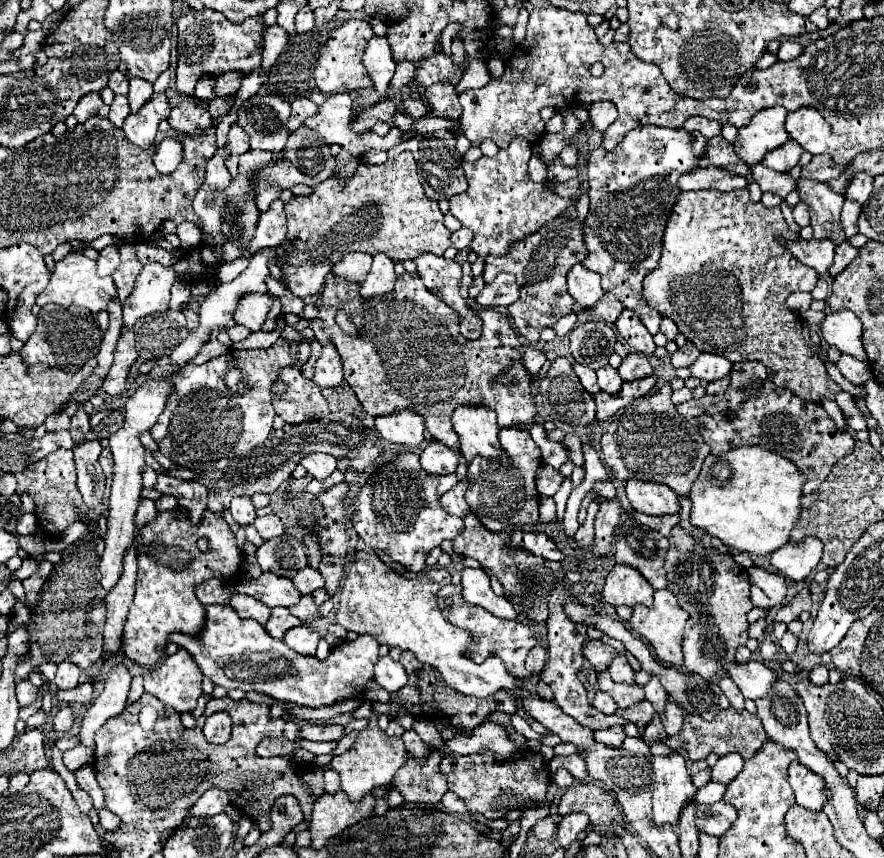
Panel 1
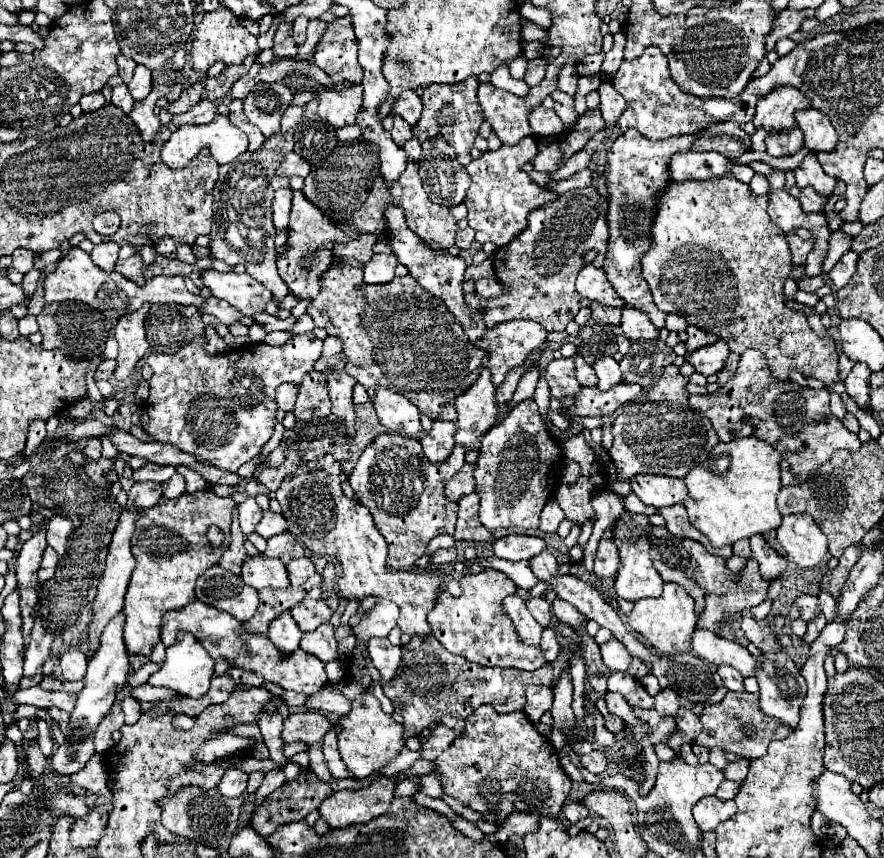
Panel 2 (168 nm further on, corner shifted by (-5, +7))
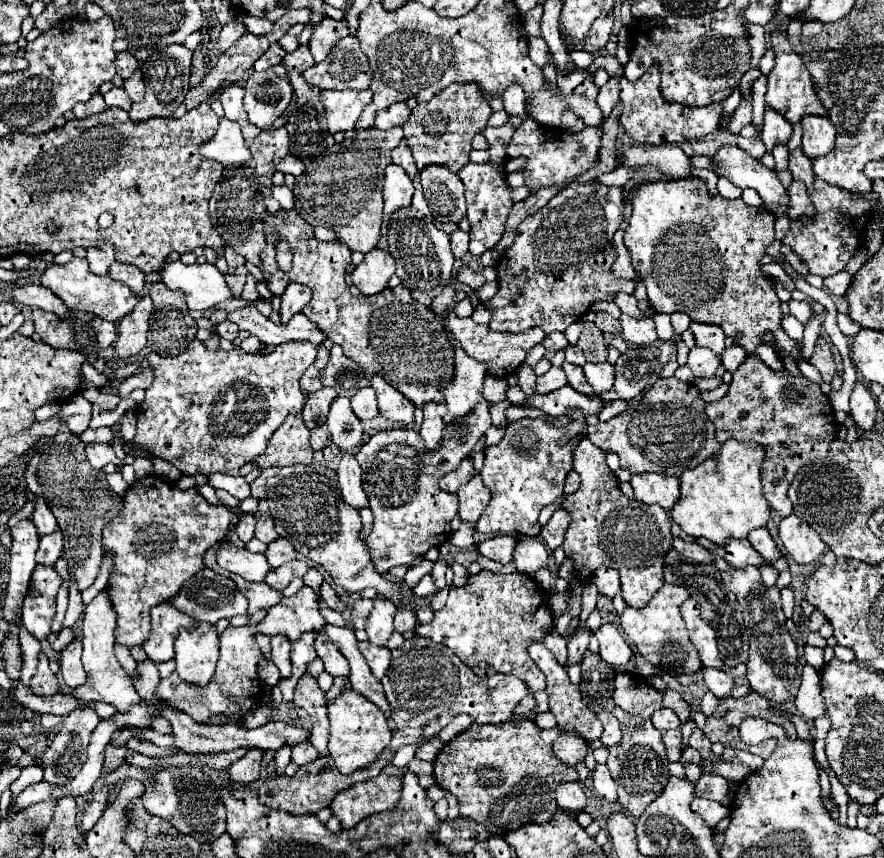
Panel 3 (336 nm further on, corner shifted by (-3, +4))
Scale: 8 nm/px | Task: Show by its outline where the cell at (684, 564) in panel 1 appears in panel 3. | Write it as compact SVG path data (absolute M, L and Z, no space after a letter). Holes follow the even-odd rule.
M673 538L673 548L675 548L675 550L681 550L687 558L691 558L691 560L695 560L695 562L713 564L711 552L705 550L703 546L699 546L699 544L695 544L695 542L683 542L681 538Z

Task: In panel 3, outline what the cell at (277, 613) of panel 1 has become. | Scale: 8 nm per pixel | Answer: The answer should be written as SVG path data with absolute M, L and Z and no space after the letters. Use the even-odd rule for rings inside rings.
M271 636L271 654L273 654L275 666L281 672L281 678L289 678L291 676L289 652L291 652L289 638L285 638L285 636Z

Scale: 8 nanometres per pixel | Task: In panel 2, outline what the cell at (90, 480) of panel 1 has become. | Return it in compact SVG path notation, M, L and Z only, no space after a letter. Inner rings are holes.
M95 437L89 439L89 441L87 441L87 447L85 447L83 451L85 451L85 457L97 461L97 459L101 457L101 439L95 439Z

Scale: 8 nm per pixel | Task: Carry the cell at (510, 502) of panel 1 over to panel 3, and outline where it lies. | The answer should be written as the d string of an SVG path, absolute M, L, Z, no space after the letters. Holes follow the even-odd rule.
M573 410L569 416L573 420L569 428L551 428L547 422L533 418L515 420L507 426L507 432L499 444L485 448L485 464L479 474L491 492L491 502L475 526L477 532L485 536L539 536L541 526L537 516L541 508L563 496L565 478L573 468L573 450L587 432L585 416L579 410Z

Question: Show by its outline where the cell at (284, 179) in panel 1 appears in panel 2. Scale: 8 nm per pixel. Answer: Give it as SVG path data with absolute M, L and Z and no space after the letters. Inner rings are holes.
M287 153L281 161L281 165L277 167L277 175L281 175L281 177L301 175L305 178L309 175L309 163L303 157L299 157L297 153Z

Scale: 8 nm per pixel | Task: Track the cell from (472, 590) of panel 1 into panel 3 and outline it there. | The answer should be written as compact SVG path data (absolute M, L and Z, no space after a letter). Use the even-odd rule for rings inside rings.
M535 640L533 644L529 644L529 656L533 658L533 662L535 662L535 664L545 672L545 676L547 676L549 710L555 714L559 728L563 728L563 730L573 730L573 732L581 734L585 740L599 740L599 738L601 738L601 732L603 732L601 722L599 722L599 718L585 706L579 688L569 682L567 670L555 660L555 656L545 648L543 642L537 642L537 640Z

